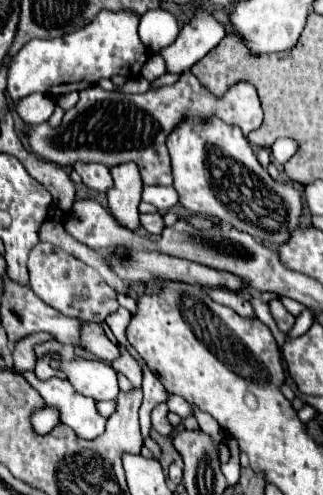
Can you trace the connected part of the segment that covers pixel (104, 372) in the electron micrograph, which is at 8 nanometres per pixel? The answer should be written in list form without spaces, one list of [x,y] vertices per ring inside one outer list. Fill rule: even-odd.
[[[76,356],[74,360],[50,360],[50,366],[62,370],[68,382],[80,392],[82,396],[94,400],[116,400],[120,388],[116,372],[108,362],[102,360],[86,360]]]

